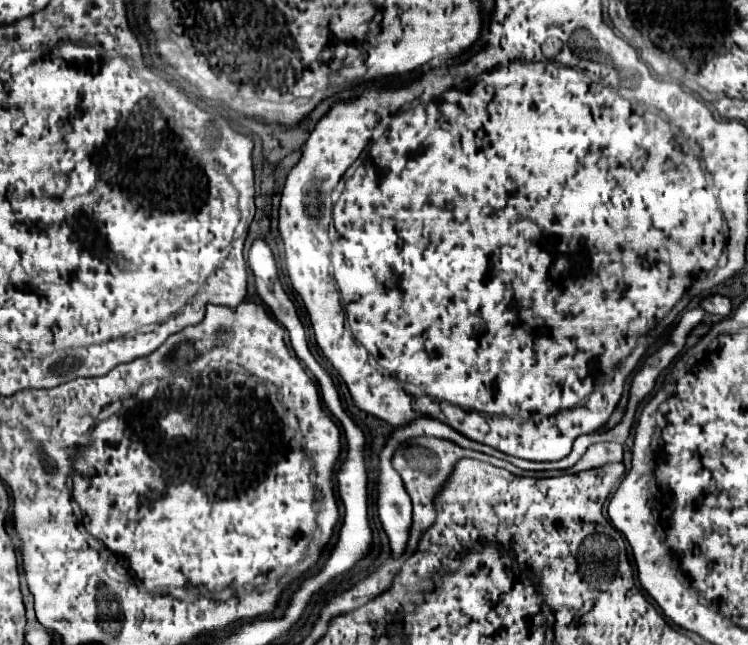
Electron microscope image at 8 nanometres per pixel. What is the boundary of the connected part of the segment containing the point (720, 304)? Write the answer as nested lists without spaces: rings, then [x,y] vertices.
[[[710,294],[710,296],[706,296],[706,298],[704,298],[702,308],[704,308],[708,314],[728,316],[728,314],[732,312],[732,302],[730,302],[730,298],[726,298],[726,296],[720,296],[720,294]]]

